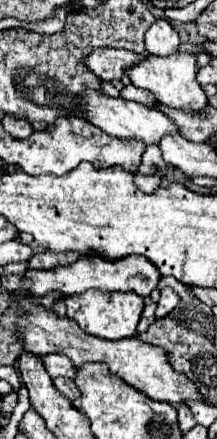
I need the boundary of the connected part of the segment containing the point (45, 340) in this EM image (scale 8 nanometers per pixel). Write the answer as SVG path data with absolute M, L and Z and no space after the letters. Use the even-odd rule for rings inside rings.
M23 299L20 302L23 316L17 322L17 332L22 340L23 350L33 355L45 355L45 353L61 353L67 355L77 367L81 363L107 363L107 367L113 371L113 375L121 377L129 385L137 387L137 391L149 395L155 401L167 401L171 405L179 405L185 399L201 399L197 395L197 389L185 375L177 375L169 367L169 361L165 359L165 351L159 347L141 343L137 337L121 339L121 341L107 341L93 337L85 333L73 319L69 317L57 317L53 311L45 309L39 303L33 303L31 299Z

